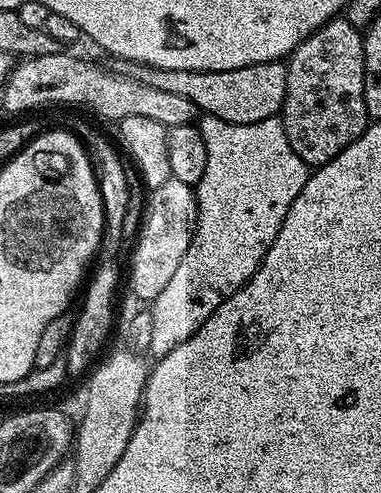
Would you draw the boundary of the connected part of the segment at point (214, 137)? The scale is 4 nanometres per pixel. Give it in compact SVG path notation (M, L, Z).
M203 115L197 124L205 139L205 151L209 154L205 175L201 175L197 186L197 227L189 251L185 251L185 259L181 259L177 272L169 278L161 295L149 305L153 315L153 343L149 353L155 359L185 343L185 339L196 333L201 323L217 311L221 302L232 297L257 272L269 247L273 247L273 239L277 239L277 231L281 231L285 215L289 215L289 207L293 207L293 199L301 195L301 187L305 187L309 176L308 165L293 147L289 147L285 127L278 116L261 119L261 123L225 123L225 119Z

